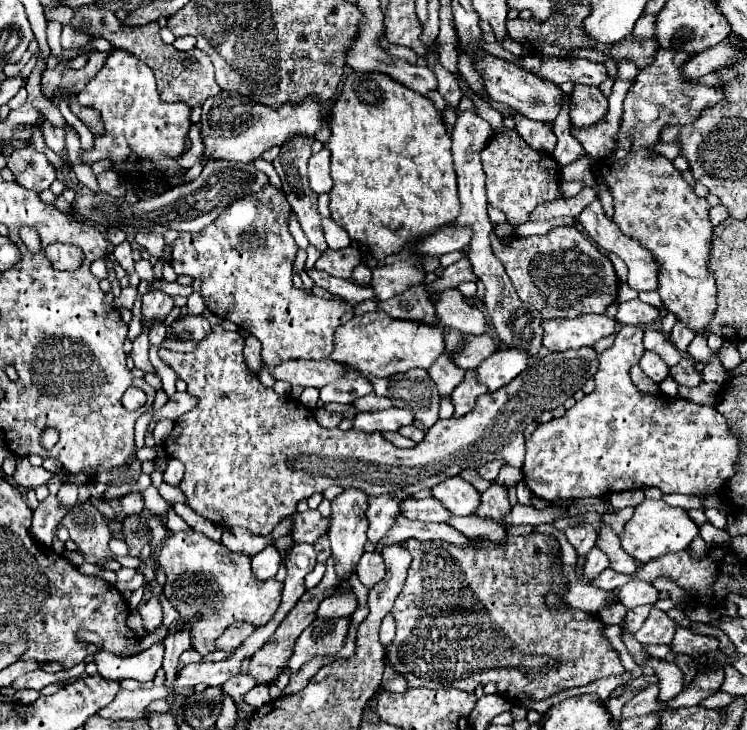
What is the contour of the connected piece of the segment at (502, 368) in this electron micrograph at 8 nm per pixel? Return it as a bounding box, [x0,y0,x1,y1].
[476,348,532,392]

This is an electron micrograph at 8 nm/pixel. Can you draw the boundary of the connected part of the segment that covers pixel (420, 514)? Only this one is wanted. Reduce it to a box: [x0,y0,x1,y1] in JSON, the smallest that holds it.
[402,498,450,522]

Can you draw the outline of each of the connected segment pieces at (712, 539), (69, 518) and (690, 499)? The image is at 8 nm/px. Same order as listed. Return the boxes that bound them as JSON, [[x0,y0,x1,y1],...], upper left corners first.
[[700,522,731,548],[62,504,140,568],[662,494,703,510]]

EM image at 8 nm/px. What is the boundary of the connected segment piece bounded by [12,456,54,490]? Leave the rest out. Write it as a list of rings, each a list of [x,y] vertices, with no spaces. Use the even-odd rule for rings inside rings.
[[[16,456],[16,472],[14,472],[14,482],[24,488],[24,490],[34,490],[42,484],[46,484],[54,474],[44,470],[44,468],[34,468],[26,456]]]

